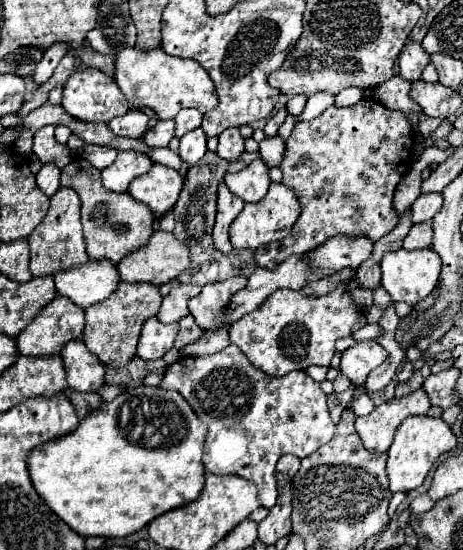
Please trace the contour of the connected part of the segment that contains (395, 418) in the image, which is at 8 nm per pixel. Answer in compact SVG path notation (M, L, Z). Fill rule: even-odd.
M417 388L415 392L403 398L391 398L379 404L369 416L357 418L355 428L367 450L385 452L389 450L393 434L397 426L403 422L403 418L413 414L427 414L429 406L431 402L427 398L427 392L423 388Z

